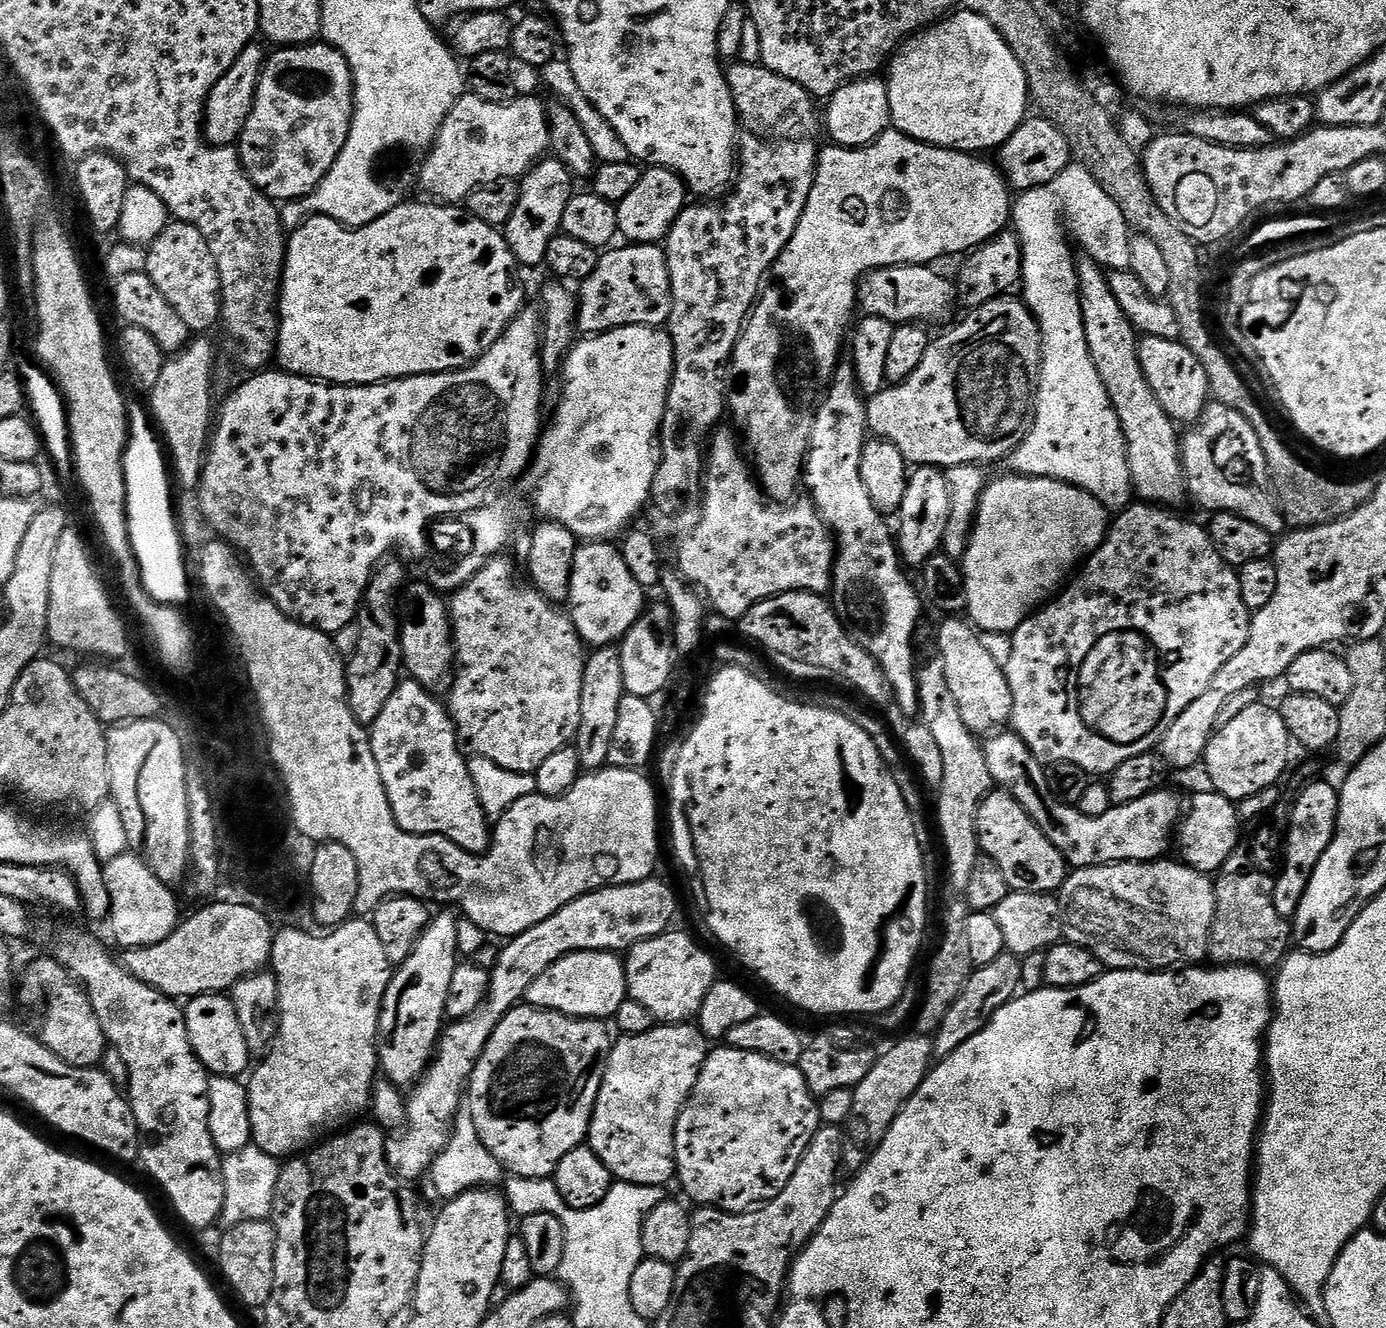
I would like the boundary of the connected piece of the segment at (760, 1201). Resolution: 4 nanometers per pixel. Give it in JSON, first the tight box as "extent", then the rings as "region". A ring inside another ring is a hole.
{"extent":[676,1047,821,1212],"region":[[[713,1047],[709,1051],[706,1062],[698,1074],[698,1082],[694,1086],[690,1098],[684,1104],[684,1109],[680,1111],[680,1117],[676,1123],[676,1175],[680,1176],[682,1180],[683,1195],[697,1200],[695,1202],[697,1205],[723,1208],[725,1212],[747,1212],[757,1206],[763,1206],[784,1189],[786,1182],[790,1182],[802,1154],[806,1154],[806,1146],[810,1146],[814,1134],[821,1127],[820,1105],[817,1097],[813,1096],[812,1091],[806,1086],[806,1078],[802,1078],[797,1065],[783,1064],[774,1058],[766,1058],[762,1054],[753,1052],[743,1052],[737,1048]]]}

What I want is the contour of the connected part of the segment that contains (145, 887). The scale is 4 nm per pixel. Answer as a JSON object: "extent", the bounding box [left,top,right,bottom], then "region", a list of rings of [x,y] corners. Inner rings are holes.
{"extent":[104,854,182,949],"region":[[[125,854],[104,864],[104,877],[112,903],[110,925],[121,949],[154,946],[175,930],[182,919],[182,911],[176,905],[176,896],[171,887],[160,881],[143,858]]]}

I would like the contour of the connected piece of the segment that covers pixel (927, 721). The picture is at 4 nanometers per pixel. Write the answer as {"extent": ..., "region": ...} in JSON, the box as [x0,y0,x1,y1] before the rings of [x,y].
{"extent":[916,658,994,890],"region":[[[932,658],[929,664],[919,665],[916,685],[920,699],[919,719],[942,749],[942,786],[936,800],[936,820],[940,823],[938,836],[944,839],[944,856],[948,859],[946,876],[952,879],[956,890],[963,890],[966,882],[970,882],[976,857],[981,855],[976,838],[976,815],[984,797],[994,788],[990,766],[986,766],[983,743],[968,729],[966,722],[962,722],[962,713],[954,702],[950,686],[946,686],[946,670],[942,670],[939,659]]]}

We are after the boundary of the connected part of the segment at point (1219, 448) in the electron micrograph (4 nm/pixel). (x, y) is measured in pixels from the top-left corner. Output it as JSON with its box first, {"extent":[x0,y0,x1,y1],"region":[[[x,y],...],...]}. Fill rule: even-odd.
{"extent":[1180,402,1286,538],"region":[[[1209,402],[1196,423],[1185,432],[1188,433],[1183,433],[1180,455],[1184,462],[1187,495],[1191,499],[1193,496],[1204,508],[1233,512],[1242,518],[1250,518],[1254,526],[1262,526],[1262,530],[1266,530],[1273,538],[1279,537],[1285,531],[1286,521],[1268,478],[1266,458],[1262,454],[1258,434],[1252,429],[1247,418],[1238,410],[1230,410],[1230,406]]]}

